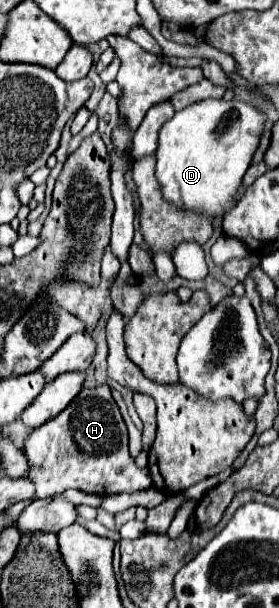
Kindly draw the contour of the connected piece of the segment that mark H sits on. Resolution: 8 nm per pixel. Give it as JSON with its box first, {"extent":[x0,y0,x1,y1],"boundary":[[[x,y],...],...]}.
{"extent":[23,385,153,498],"boundary":[[[97,385],[93,389],[83,387],[81,393],[67,405],[67,409],[61,411],[61,415],[33,429],[33,433],[27,437],[23,445],[23,451],[31,463],[29,479],[35,483],[36,498],[51,498],[71,487],[85,491],[85,493],[111,495],[111,493],[123,493],[123,491],[141,491],[153,485],[149,471],[139,469],[135,461],[129,457],[127,427],[125,427],[125,421],[119,413],[115,399],[111,397],[109,385]]]}

